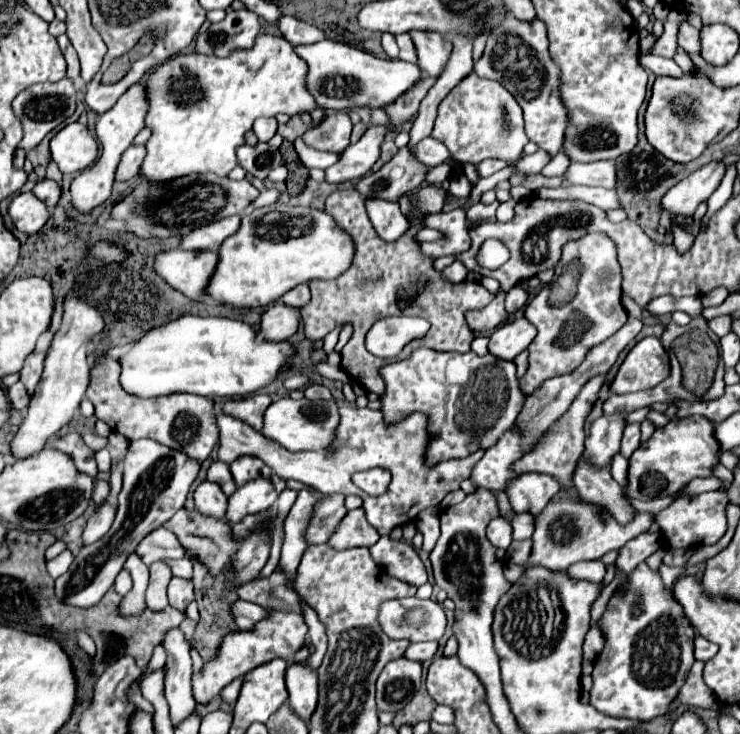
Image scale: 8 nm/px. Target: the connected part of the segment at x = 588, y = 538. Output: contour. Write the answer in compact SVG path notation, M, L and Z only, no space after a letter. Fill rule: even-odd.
M560 491L546 509L536 517L536 531L532 535L532 553L524 563L524 571L530 567L546 567L548 571L564 571L578 561L602 559L608 551L620 551L630 539L640 535L652 525L650 513L638 513L638 519L628 525L604 521L604 511L582 501L574 491Z

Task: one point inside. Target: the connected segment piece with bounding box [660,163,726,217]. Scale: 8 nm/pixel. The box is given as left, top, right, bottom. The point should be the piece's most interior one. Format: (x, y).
(683, 199)

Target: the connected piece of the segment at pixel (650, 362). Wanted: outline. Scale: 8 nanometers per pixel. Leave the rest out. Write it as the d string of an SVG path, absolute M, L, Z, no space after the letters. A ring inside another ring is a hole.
M644 337L626 355L614 381L610 383L610 393L634 393L650 389L662 383L668 375L670 361L660 339Z

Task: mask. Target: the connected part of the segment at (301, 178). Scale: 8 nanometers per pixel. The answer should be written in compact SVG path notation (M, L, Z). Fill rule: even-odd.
M298 163L296 171L292 171L292 173L288 175L288 181L286 181L290 195L300 193L302 187L304 187L304 183L306 183L306 179L308 179L308 169L306 169L302 163Z

